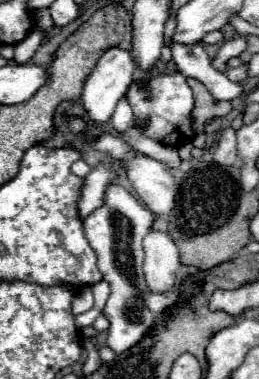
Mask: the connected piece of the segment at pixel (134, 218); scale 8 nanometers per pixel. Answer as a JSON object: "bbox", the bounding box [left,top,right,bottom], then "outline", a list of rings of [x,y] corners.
{"bbox":[82,185,154,355],"outline":[[[110,185],[106,191],[106,203],[82,223],[84,235],[98,255],[98,267],[112,289],[104,307],[104,315],[110,319],[106,343],[118,355],[136,345],[154,325],[154,315],[146,307],[138,307],[144,305],[144,301],[140,301],[140,295],[146,287],[142,273],[142,239],[152,229],[152,221],[154,215],[138,199],[134,199],[132,193],[128,193],[120,185]]]}

